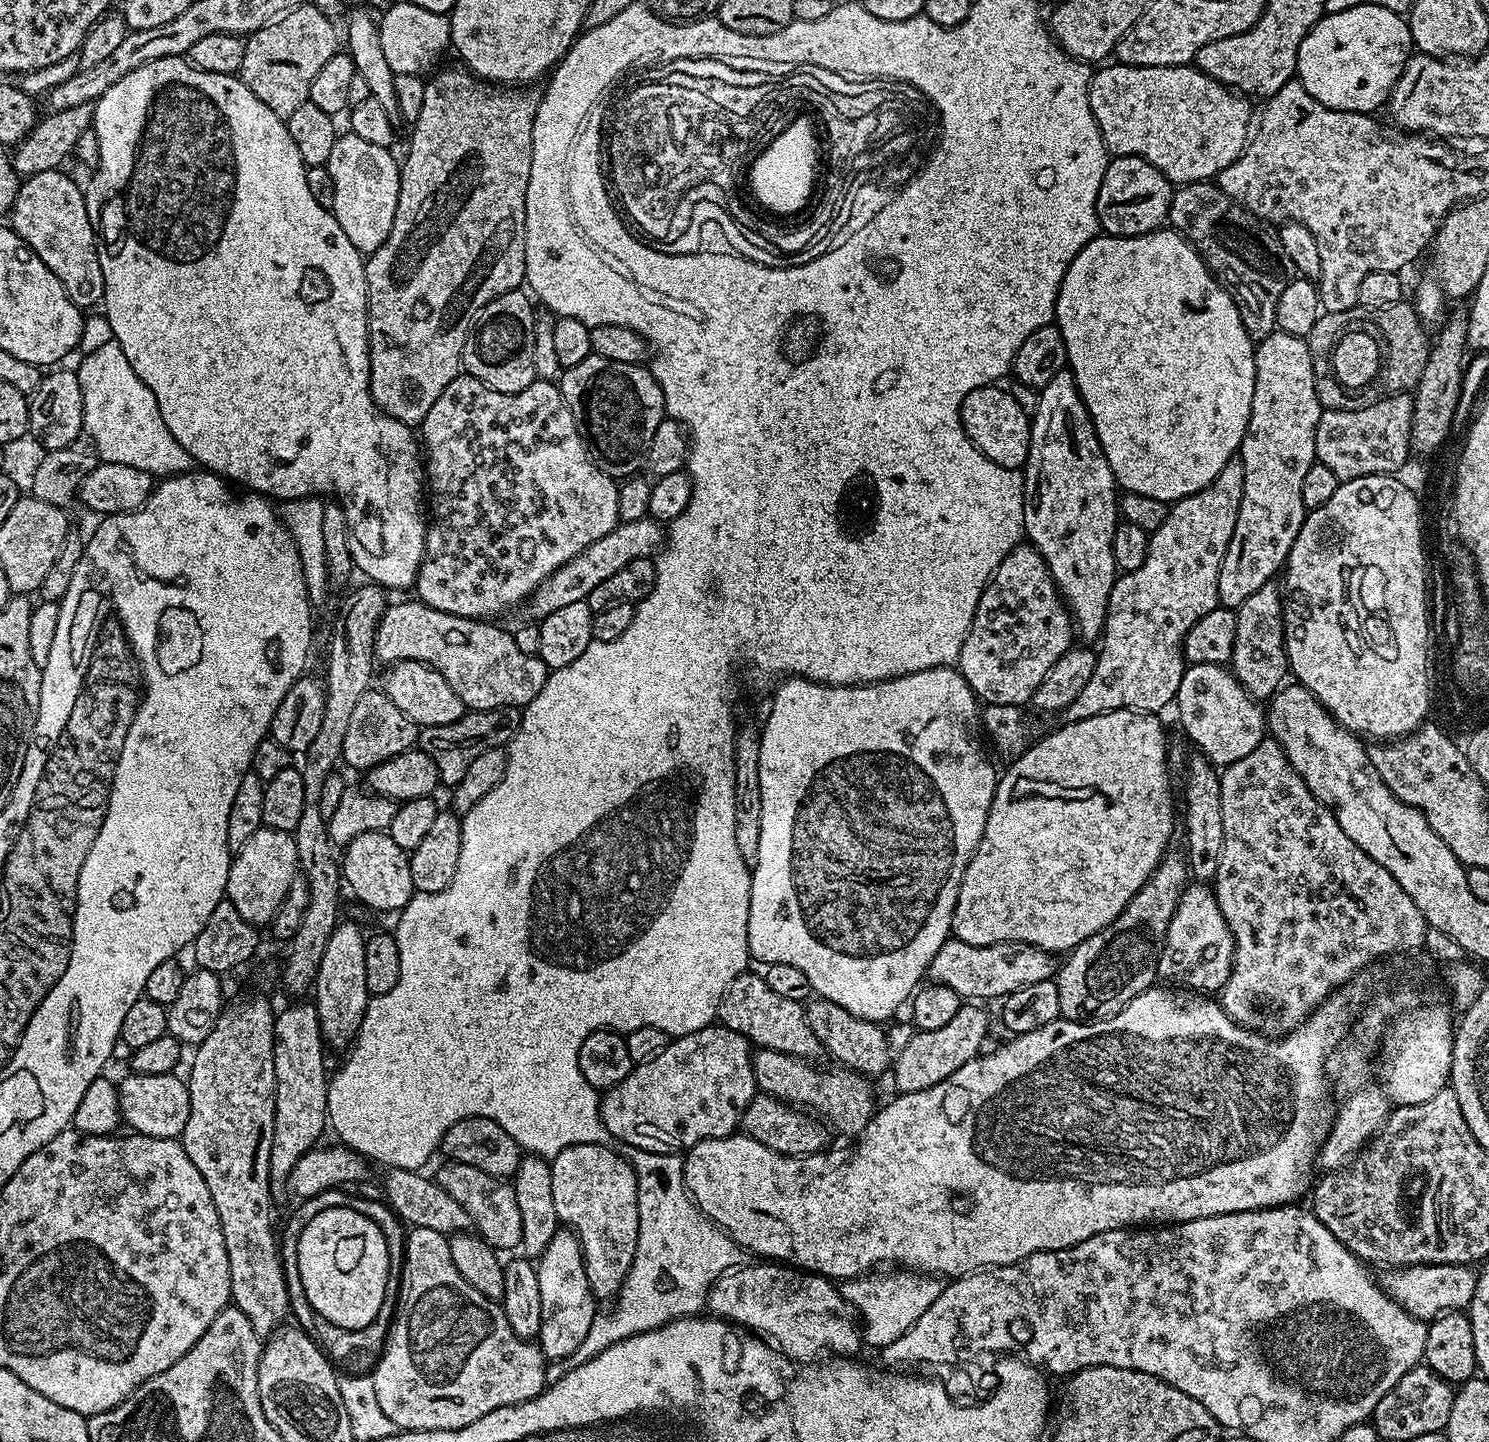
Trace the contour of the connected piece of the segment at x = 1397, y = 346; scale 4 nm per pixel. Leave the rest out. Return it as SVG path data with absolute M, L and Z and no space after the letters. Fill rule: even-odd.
M1401 302L1394 306L1386 306L1382 310L1370 310L1369 308L1355 307L1345 312L1324 312L1318 318L1314 330L1306 337L1308 349L1314 362L1314 382L1316 393L1320 399L1321 409L1350 410L1351 408L1364 408L1372 401L1380 399L1382 389L1376 385L1372 376L1364 376L1360 367L1363 364L1372 364L1376 360L1376 352L1380 355L1380 384L1385 393L1393 392L1411 393L1416 383L1422 378L1422 370L1428 361L1430 336L1428 338L1425 325L1411 303ZM1348 364L1353 364L1356 369L1352 376L1348 376Z

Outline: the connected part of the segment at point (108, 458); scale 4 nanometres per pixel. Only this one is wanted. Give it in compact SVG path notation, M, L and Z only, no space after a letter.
M111 338L105 340L105 344L86 353L80 368L75 369L82 386L83 435L92 441L97 457L105 464L118 462L118 466L146 470L153 478L193 471L192 455L182 450L178 438L174 438L166 422L162 422L162 410L150 386L134 374L134 366L130 366L130 358L126 358L118 341Z

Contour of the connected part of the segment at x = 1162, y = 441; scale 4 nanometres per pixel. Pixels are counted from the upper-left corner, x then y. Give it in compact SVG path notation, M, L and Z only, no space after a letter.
M1164 226L1154 232L1141 236L1109 236L1098 234L1070 262L1060 283L1056 299L1055 326L1066 342L1068 362L1067 371L1071 372L1080 391L1082 402L1094 422L1098 442L1110 462L1117 485L1124 492L1142 494L1146 498L1158 498L1175 502L1194 495L1198 490L1210 486L1218 474L1239 453L1240 443L1250 422L1250 410L1254 402L1254 378L1256 377L1256 350L1253 340L1248 337L1246 326L1238 314L1232 295L1220 285L1212 271L1204 264L1204 259L1192 249L1192 245L1171 227Z

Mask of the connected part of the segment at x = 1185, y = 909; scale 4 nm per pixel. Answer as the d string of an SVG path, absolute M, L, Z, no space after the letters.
M1200 882L1189 883L1166 930L1166 942L1156 967L1159 979L1200 994L1219 993L1230 978L1235 953L1234 938L1226 918L1222 918L1215 891Z

